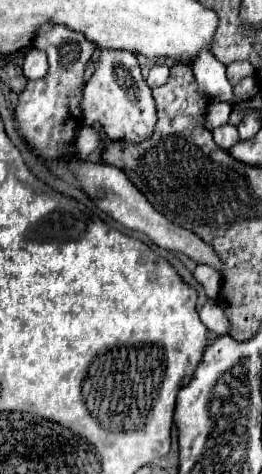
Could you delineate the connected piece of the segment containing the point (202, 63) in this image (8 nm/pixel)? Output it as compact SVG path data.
M202 51L194 63L192 71L198 83L200 95L212 99L212 101L228 101L232 103L234 97L234 87L226 79L226 67L220 63L210 51Z

